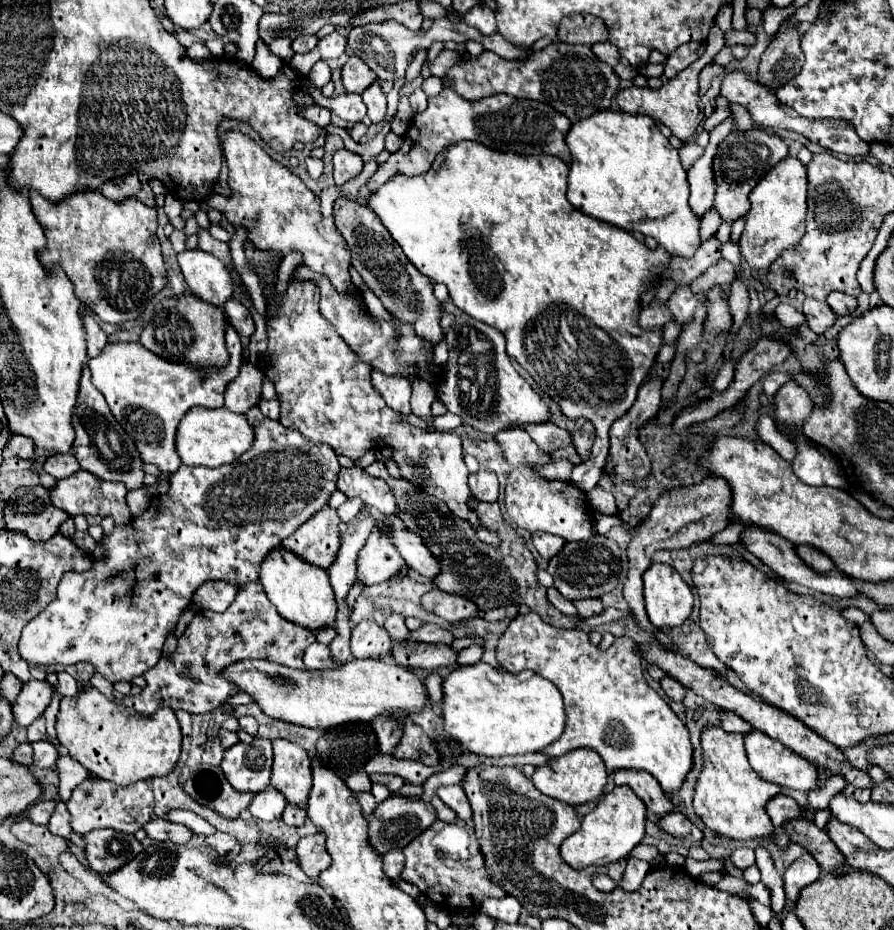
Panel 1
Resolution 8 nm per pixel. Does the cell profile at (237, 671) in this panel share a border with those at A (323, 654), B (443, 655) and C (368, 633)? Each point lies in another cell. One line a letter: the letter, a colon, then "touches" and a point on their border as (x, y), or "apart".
A: touches (322, 669)
B: touches (401, 664)
C: touches (363, 658)

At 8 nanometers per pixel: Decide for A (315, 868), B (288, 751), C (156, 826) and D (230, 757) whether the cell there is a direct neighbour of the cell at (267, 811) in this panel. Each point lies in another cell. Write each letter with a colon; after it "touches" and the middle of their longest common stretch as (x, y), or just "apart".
A: apart
B: touches (280, 793)
C: apart
D: touches (262, 790)

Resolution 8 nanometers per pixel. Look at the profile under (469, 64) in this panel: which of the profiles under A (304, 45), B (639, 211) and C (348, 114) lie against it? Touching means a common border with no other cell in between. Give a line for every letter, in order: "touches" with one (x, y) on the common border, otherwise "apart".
A: apart
B: touches (591, 115)
C: apart

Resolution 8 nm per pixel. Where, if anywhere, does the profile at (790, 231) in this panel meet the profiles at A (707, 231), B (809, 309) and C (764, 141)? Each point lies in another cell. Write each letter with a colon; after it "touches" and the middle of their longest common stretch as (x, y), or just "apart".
A: apart
B: apart
C: touches (759, 181)

